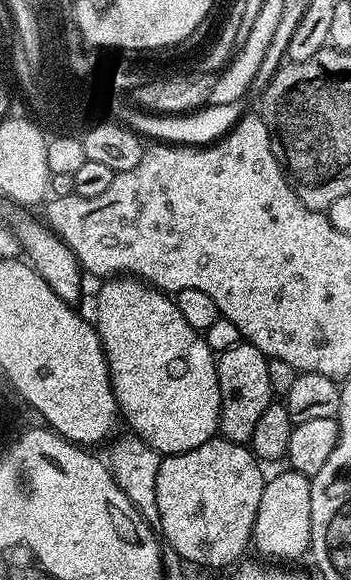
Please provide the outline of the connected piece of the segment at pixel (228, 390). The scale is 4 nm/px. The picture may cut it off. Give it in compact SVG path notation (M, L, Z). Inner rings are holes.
M248 343L232 346L217 357L218 381L220 382L220 418L218 432L225 439L237 444L249 445L252 430L264 410L275 399L272 386L268 382L268 358L256 346Z

